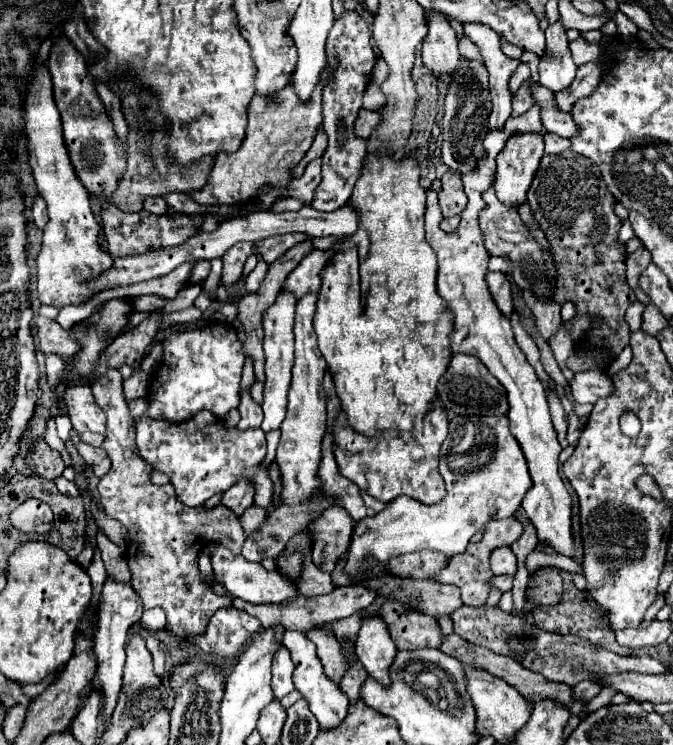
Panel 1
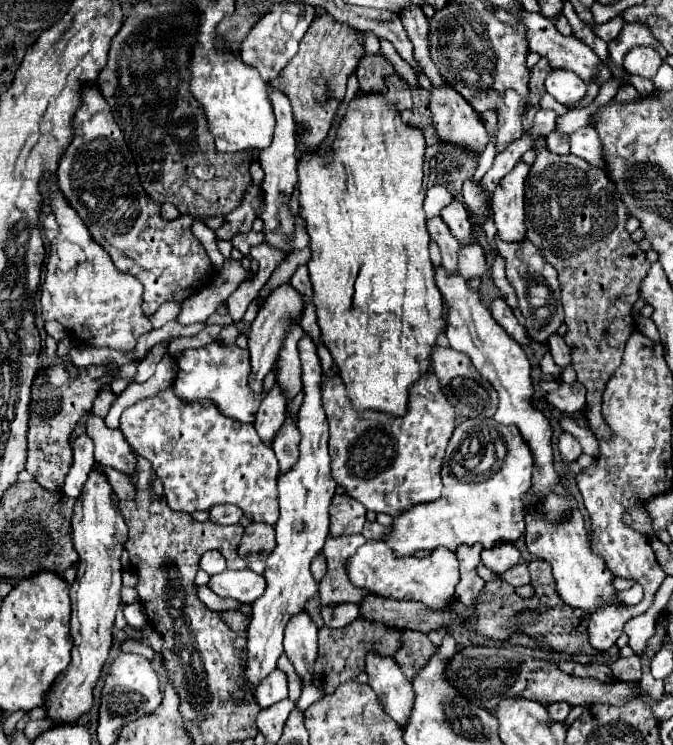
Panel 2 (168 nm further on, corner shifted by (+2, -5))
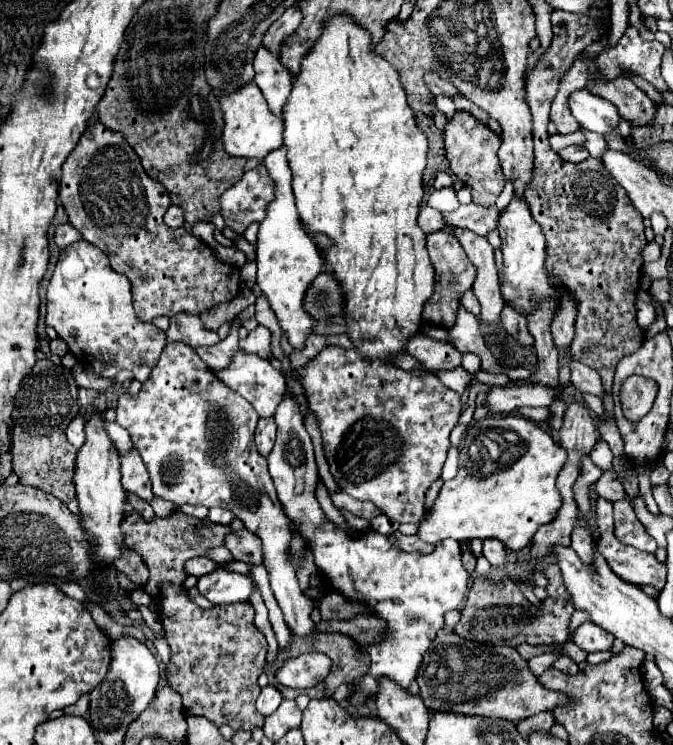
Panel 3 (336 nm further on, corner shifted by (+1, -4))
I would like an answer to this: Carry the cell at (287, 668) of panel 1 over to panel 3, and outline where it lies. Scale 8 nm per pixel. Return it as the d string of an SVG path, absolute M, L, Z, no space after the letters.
M265 686L265 688L261 688L261 694L259 694L259 698L257 698L257 710L259 710L263 716L267 716L267 714L275 712L281 702L283 702L281 692L279 692L275 686Z

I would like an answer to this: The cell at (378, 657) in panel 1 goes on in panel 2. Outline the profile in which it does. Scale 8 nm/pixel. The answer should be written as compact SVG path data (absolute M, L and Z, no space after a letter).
M368 653L366 657L368 685L374 689L382 709L402 727L410 717L414 705L412 683L404 677L400 667L392 657L380 657L378 653Z

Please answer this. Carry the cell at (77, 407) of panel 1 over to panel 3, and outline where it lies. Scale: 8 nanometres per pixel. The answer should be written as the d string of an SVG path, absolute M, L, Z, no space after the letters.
M131 448L127 454L119 454L121 460L121 474L123 474L123 488L127 492L133 492L141 496L143 500L151 502L153 492L151 492L151 480L147 474L147 468L135 448Z

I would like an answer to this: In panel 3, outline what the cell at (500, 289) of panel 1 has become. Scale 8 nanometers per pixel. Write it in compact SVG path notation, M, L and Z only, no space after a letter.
M505 306L503 312L501 312L501 324L507 330L507 334L511 334L523 346L531 346L533 344L533 336L527 330L527 320L525 320L523 314L517 314L513 308Z

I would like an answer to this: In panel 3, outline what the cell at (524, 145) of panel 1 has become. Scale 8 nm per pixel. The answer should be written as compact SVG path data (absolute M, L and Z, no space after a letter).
M513 196L509 206L499 212L497 230L501 236L501 252L503 252L503 270L499 276L503 298L511 306L519 306L519 308L523 308L523 312L531 312L535 306L535 300L551 296L555 292L555 288L549 282L545 268L543 268L543 260L545 260L543 230L531 218L527 202L523 202L517 196Z

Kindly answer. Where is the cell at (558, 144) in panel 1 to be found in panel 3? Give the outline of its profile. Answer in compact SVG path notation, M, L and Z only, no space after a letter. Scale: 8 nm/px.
M567 146L567 148L559 150L559 156L569 162L583 162L585 158L589 158L589 152L583 146Z

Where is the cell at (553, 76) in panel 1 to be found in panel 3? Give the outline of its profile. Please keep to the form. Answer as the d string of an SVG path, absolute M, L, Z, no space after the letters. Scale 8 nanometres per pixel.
M589 90L571 92L569 108L571 108L575 120L583 128L593 130L597 134L605 134L605 132L615 130L619 124L619 118L621 118L617 108L611 102L591 94Z

